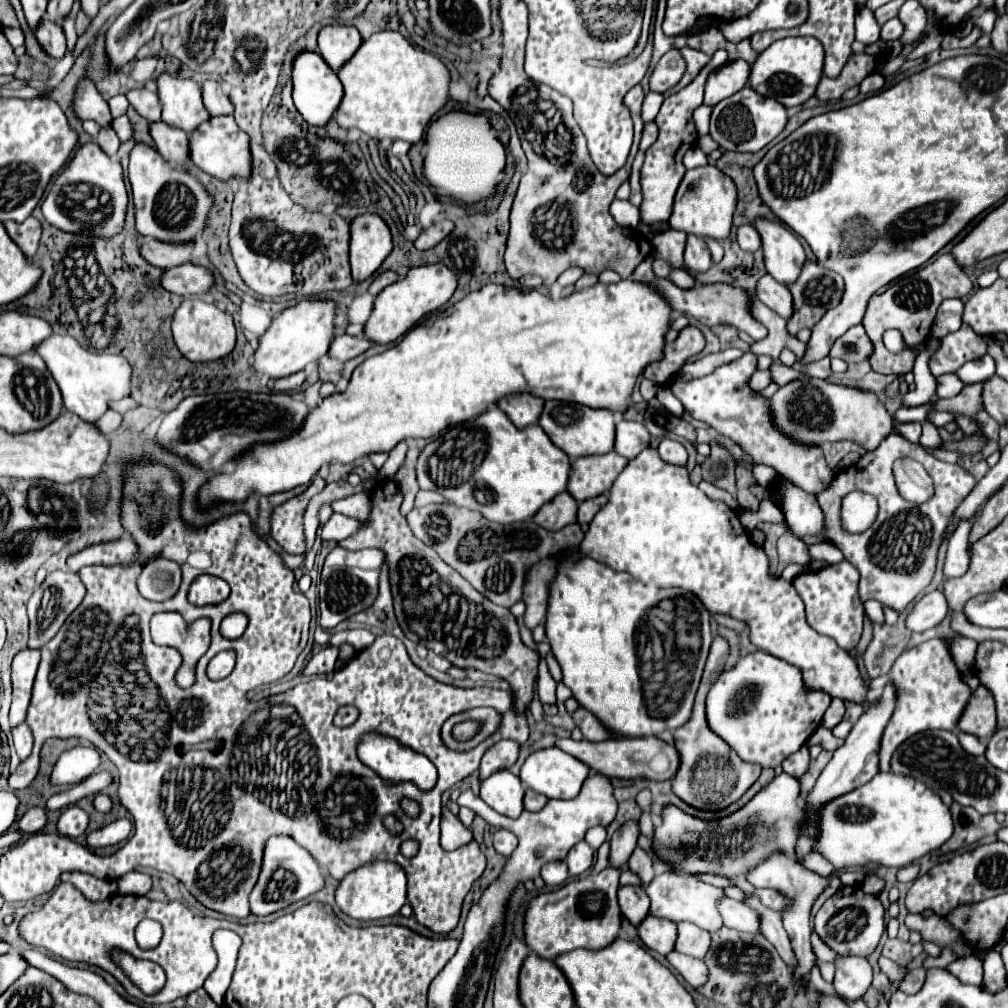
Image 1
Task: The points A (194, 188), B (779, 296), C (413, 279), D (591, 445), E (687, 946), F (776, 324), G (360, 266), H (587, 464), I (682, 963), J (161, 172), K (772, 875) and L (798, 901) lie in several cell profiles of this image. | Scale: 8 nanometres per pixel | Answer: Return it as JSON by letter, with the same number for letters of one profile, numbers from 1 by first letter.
{"A":1,"B":2,"C":3,"D":4,"E":5,"F":6,"G":7,"H":8,"I":9,"J":1,"K":10,"L":10}

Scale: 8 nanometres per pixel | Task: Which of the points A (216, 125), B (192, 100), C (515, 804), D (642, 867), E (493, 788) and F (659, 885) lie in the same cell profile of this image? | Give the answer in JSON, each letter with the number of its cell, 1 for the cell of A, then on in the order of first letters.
{"A":1,"B":2,"C":3,"D":4,"E":3,"F":5}

